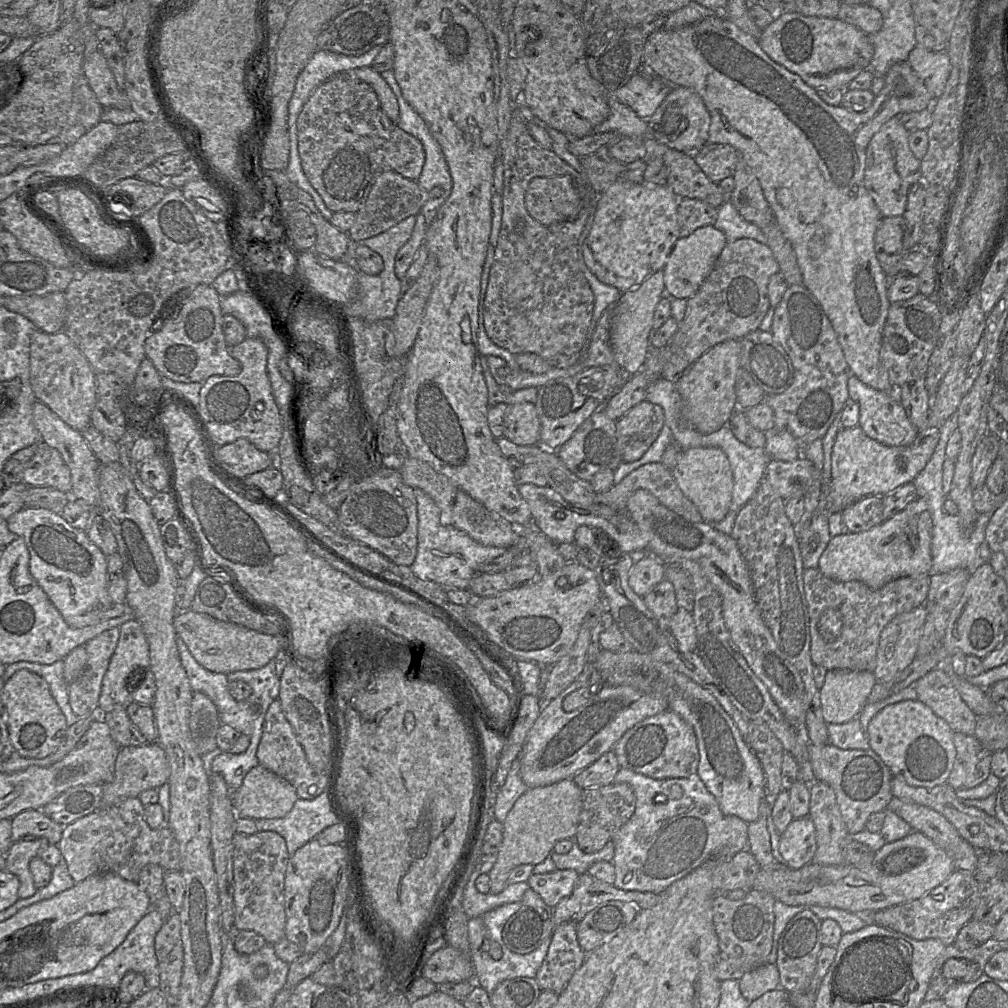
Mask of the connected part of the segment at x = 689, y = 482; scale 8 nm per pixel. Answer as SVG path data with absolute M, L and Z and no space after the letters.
M691 447L680 452L672 475L683 492L698 509L703 521L721 521L730 510L733 474L725 453L717 447Z

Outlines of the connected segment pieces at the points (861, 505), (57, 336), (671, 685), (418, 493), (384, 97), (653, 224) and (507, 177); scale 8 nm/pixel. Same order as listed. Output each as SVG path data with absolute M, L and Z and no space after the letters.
M866 496L861 498L846 507L841 515L849 532L867 531L884 521L882 497Z
M35 330L30 340L30 383L36 399L48 406L67 425L82 432L91 425L96 401L96 378L87 360L64 331L48 334Z
M601 649L595 667L607 685L631 686L645 694L664 698L668 710L678 714L694 730L699 751L696 773L717 800L722 813L736 816L746 823L758 818L765 796L765 778L760 761L733 719L708 690L671 666L635 650L614 653Z
M413 488L417 502L418 533L417 554L410 566L419 579L432 581L446 590L467 590L471 579L479 572L479 567L501 556L504 548L484 546L464 531L447 522L435 501L422 489Z
M371 67L353 69L353 74L356 78L366 82L373 88L380 102L381 109L391 122L397 124L399 120L398 101L381 74L374 71Z
M623 177L617 179L598 196L592 229L583 244L583 257L590 271L599 281L623 293L663 270L680 238L677 220L679 200L667 185L637 184Z
M517 106L514 107L513 114L511 116L511 121L509 125L509 129L505 137L500 141L499 145L499 161L501 160L504 167L504 186L502 191L502 202L503 202L503 214L502 214L502 224L499 232L498 242L495 248L495 256L494 261L490 270L488 287L486 291L486 295L484 298L484 327L486 333L490 340L496 344L497 346L504 348L511 352L512 354L519 353L534 353L536 355L544 358L552 367L556 368L569 368L574 366L578 362L582 362L585 356L585 353L588 349L588 340L587 333L589 331L589 326L593 314L594 308L594 295L590 288L589 283L584 277L580 267L580 246L579 246L579 238L584 230L587 219L589 217L589 199L584 196L584 200L582 200L582 209L579 214L575 218L570 218L565 221L553 223L550 225L542 225L535 221L529 214L526 204L525 204L525 196L530 182L537 177L557 177L557 176L569 176L572 181L576 184L576 186L580 186L580 183L583 183L583 179L581 174L578 173L575 169L573 169L570 165L560 159L552 149L544 149L539 143L537 143L532 135L530 134L527 126L527 122L521 116L521 114L517 110Z

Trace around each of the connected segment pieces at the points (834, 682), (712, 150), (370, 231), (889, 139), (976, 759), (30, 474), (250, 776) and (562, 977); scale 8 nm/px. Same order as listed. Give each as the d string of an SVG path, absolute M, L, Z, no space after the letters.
M830 670L820 688L821 711L827 724L858 717L877 683L870 671Z
M707 143L693 155L704 174L714 183L733 177L739 152L729 144Z
M383 172L375 180L365 204L356 213L355 222L347 234L356 243L377 236L407 217L416 216L428 199L429 193L416 180L407 179L394 172Z
M894 116L872 136L866 148L864 186L882 217L903 215L909 189L922 181L921 161L912 153L908 136L909 131Z
M953 732L956 757L947 784L954 790L970 789L984 782L991 773L992 753L975 737Z
M38 441L35 455L28 461L22 474L22 482L31 487L52 487L70 493L71 472L56 449Z
M260 764L247 773L241 787L232 793L237 816L254 820L282 818L298 798L286 779Z
M568 921L554 928L547 955L535 978L541 991L560 994L583 964L587 953L578 943L577 923Z

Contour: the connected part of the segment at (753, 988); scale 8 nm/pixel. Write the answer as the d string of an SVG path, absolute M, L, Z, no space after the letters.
M765 963L745 973L739 980L739 990L749 1002L778 988L780 988L780 978L776 964Z

